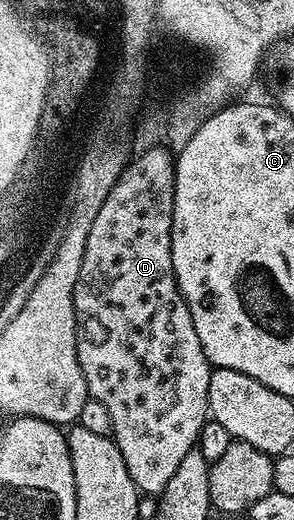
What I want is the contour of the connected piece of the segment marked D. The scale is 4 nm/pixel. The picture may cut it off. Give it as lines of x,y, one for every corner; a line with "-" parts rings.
163,146
144,148
138,154
140,156
137,157
136,160
132,159
127,167
120,172
117,182
113,186
113,190
109,190
109,194
105,198
101,210
97,210
97,218
90,220
91,229
87,231
85,258
81,262
81,274
77,278
77,286
75,287
75,321
79,323
79,329
77,330
77,362
81,362
81,374
85,374
88,397
97,402
102,402
105,406
105,410
109,410
109,418
113,418
113,430
111,431
111,436
114,439
115,445
121,450
121,458
125,458
125,466
129,466
129,478
133,478
133,482
139,487
140,493
155,498
158,497
159,493
165,490
165,482
169,482
169,478
173,478
174,472
177,471
178,464
181,463
181,458
185,458
185,454
189,454
196,445
198,445
202,426
209,419
207,399
209,398
209,378
211,377
212,366
205,358
205,350
201,350
201,338
197,338
197,330
193,330
193,318
189,314
189,306
185,302
185,298
177,286
177,278
175,277
175,271
173,270
173,258
171,257
171,223
173,222
173,198
175,197
175,156

